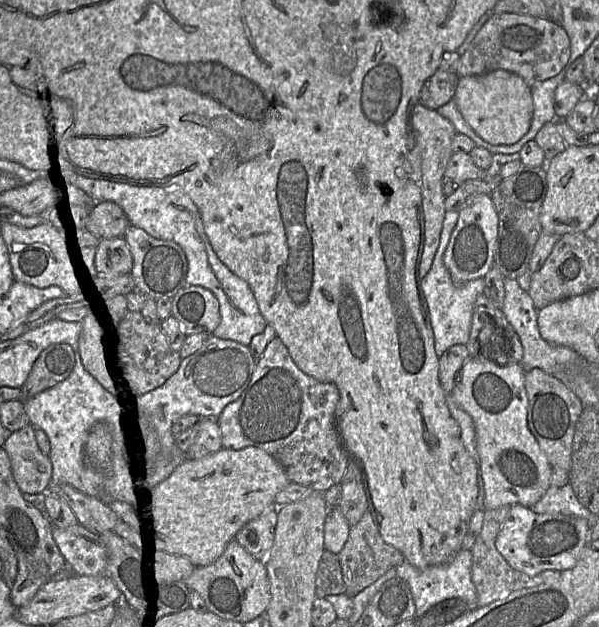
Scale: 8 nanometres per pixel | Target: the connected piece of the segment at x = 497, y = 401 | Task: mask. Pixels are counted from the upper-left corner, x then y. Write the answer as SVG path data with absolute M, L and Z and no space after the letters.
M469 356L451 394L474 423L485 491L483 509L514 504L530 508L551 486L551 466L527 426L525 371L520 364L499 366L489 359Z

